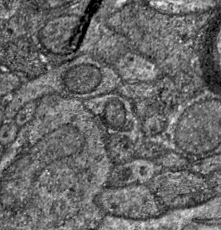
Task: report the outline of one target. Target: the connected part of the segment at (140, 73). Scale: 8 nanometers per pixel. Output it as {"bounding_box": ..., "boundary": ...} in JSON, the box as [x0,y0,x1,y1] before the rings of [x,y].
{"bounding_box":[113,51,162,82],"boundary":[[[128,51],[113,65],[122,82],[156,82],[162,70],[151,59],[136,51]]]}

